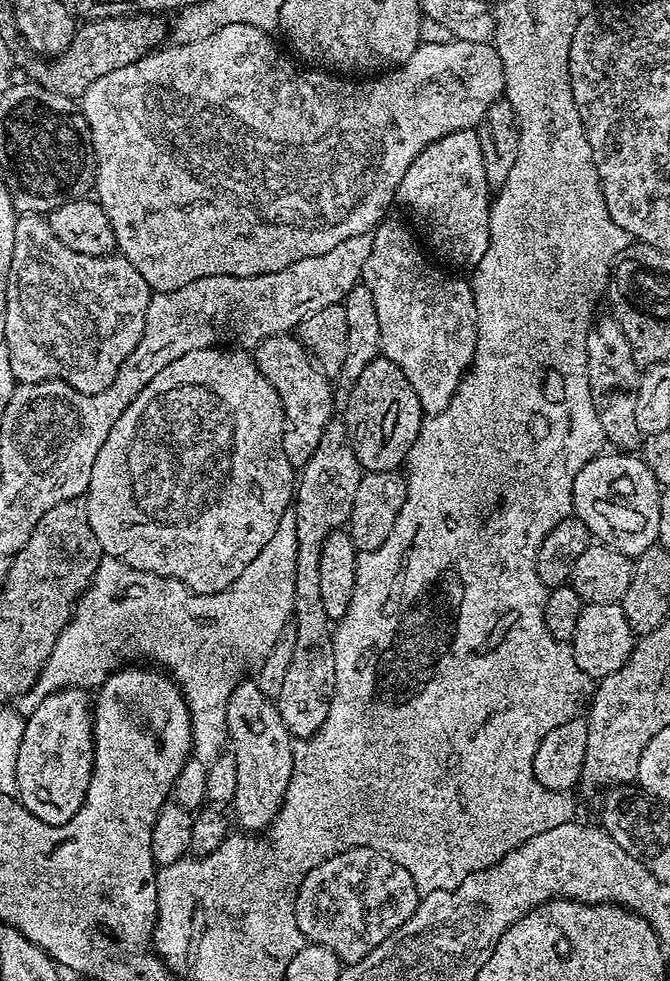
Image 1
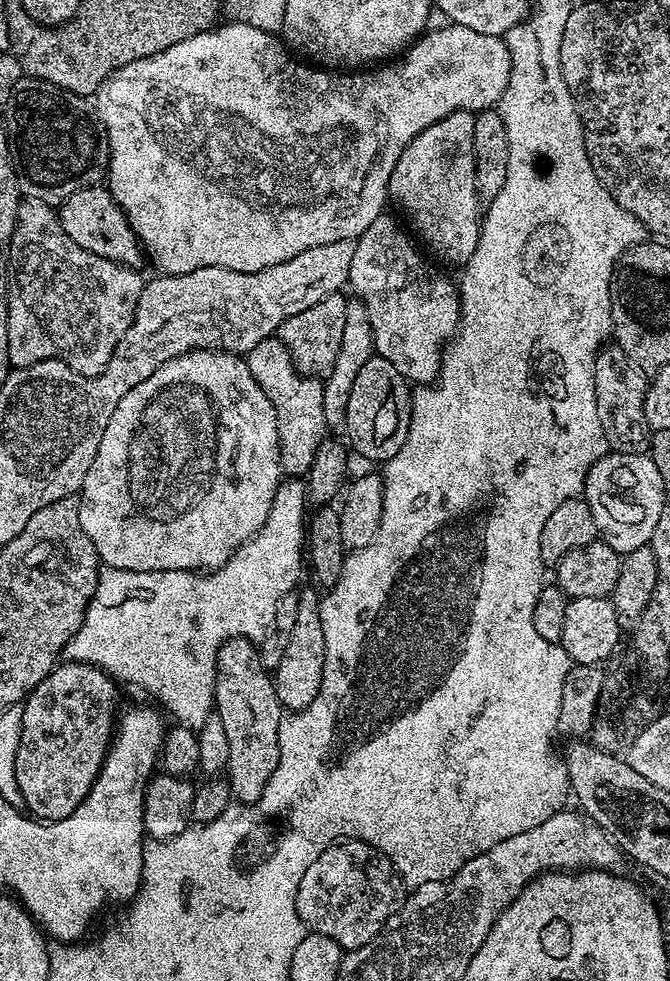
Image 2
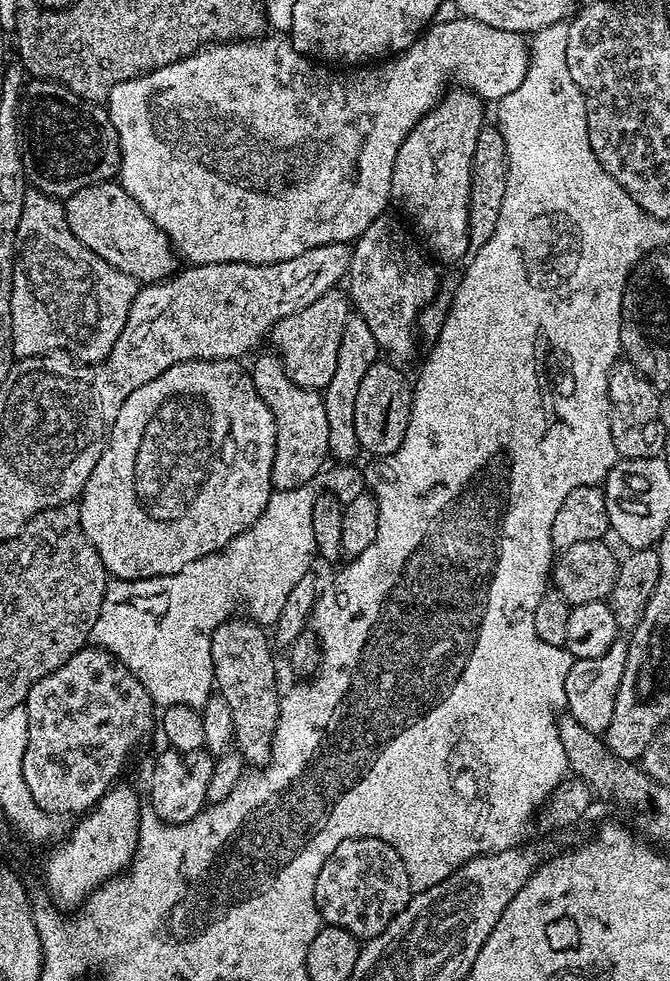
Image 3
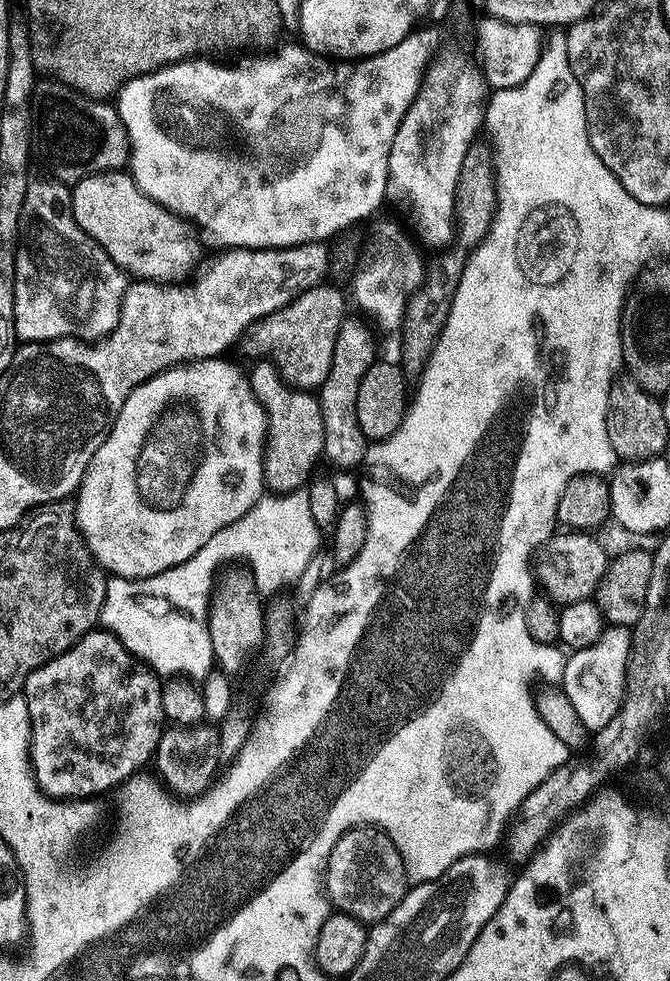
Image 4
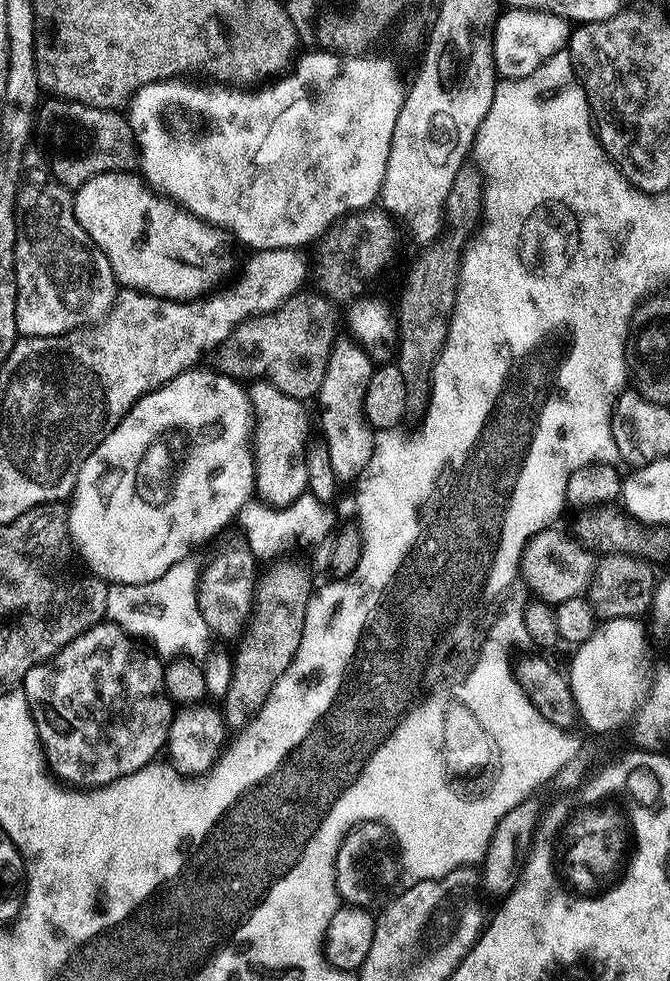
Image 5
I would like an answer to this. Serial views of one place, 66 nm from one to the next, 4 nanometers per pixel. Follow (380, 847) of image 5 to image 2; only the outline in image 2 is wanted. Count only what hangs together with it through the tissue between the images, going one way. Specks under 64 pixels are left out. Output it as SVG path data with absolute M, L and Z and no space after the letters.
M345 839L327 848L306 870L300 888L296 891L296 908L305 929L334 938L345 950L361 948L370 943L384 929L389 918L400 909L406 899L406 887L398 869L386 853L380 852L366 841Z

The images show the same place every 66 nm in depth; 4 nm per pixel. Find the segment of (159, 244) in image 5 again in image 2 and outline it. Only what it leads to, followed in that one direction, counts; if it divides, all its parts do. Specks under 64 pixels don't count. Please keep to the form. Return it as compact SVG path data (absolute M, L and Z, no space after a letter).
M93 186L70 194L59 205L58 215L62 230L66 230L66 234L82 246L82 250L90 250L90 254L98 254L115 264L136 266L142 260L142 245L136 238L136 232L107 187Z

